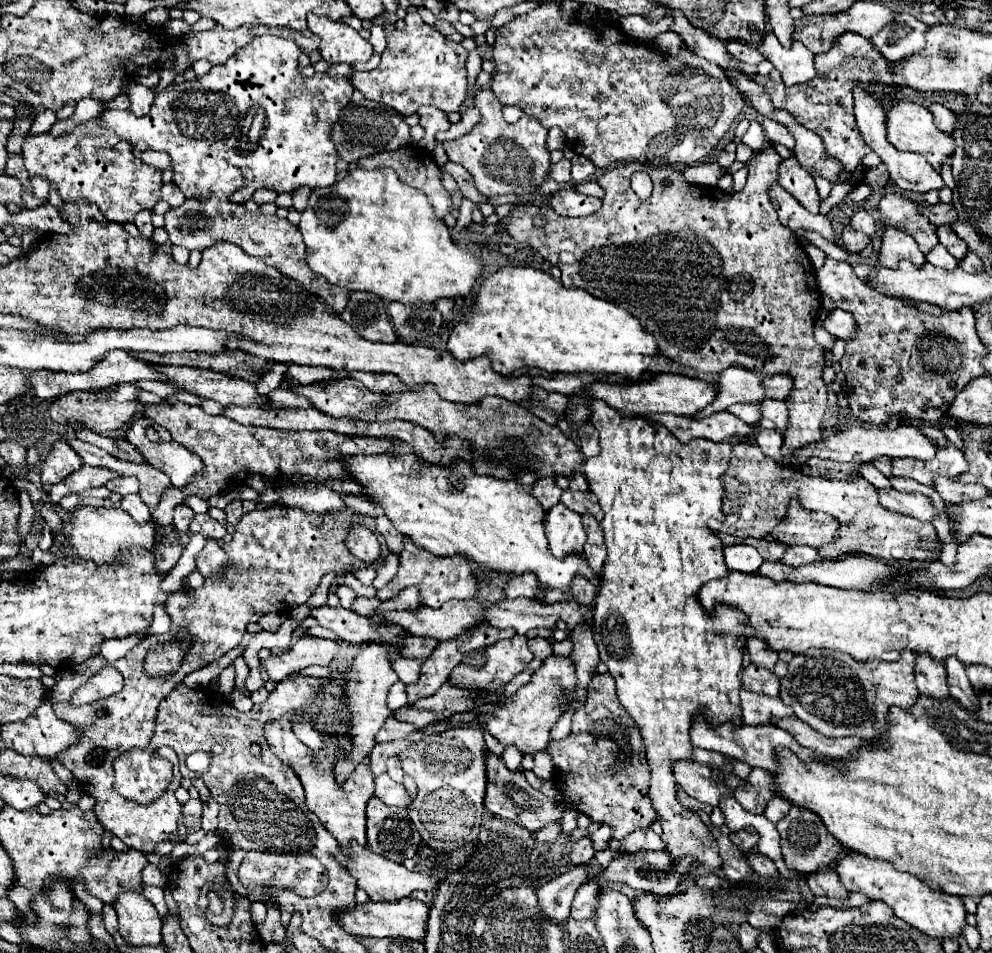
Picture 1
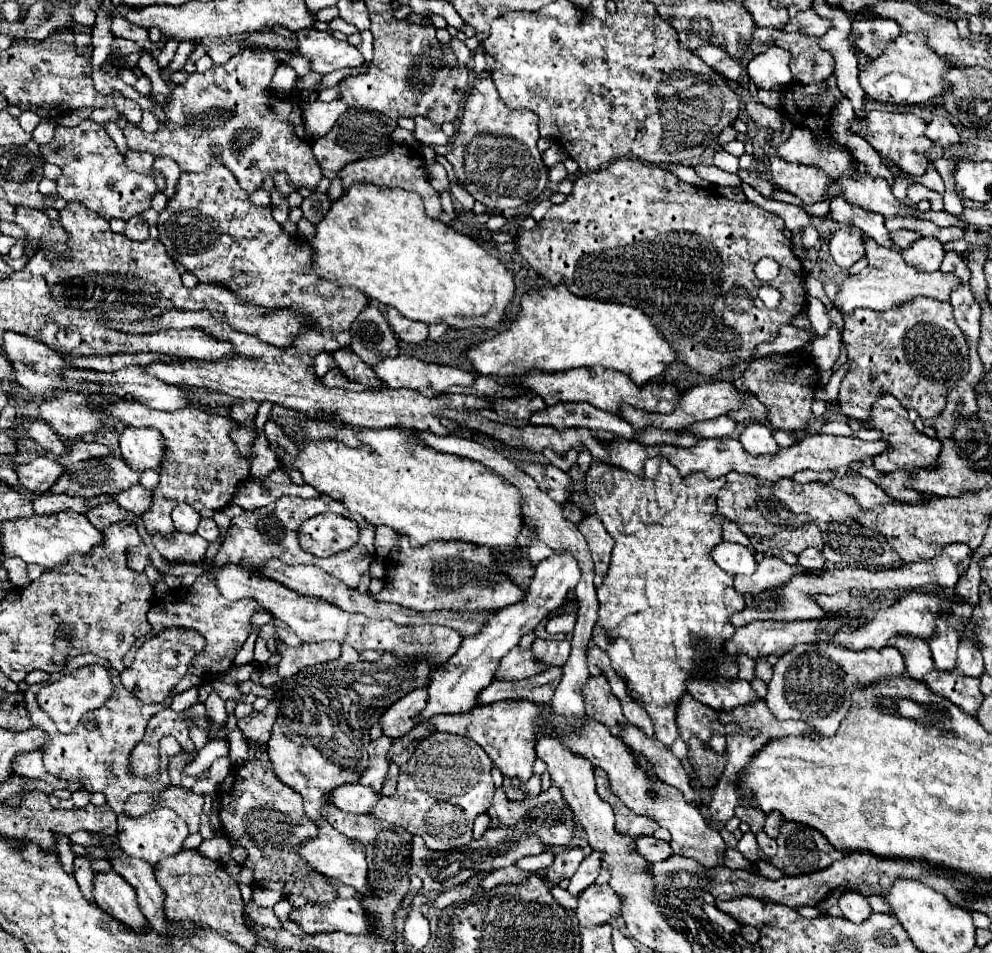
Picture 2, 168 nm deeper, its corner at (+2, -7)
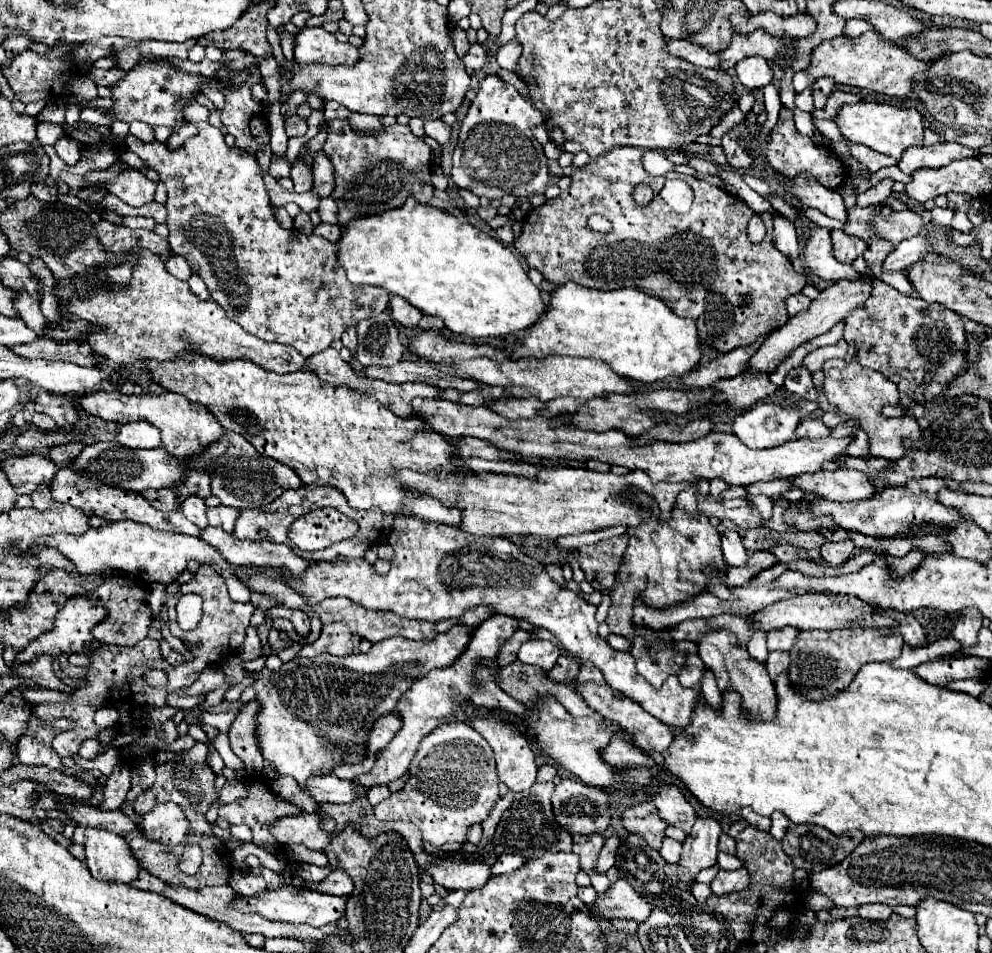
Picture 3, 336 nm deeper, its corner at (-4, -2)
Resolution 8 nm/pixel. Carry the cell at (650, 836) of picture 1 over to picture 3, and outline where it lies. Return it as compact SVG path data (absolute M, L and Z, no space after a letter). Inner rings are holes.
M664 838L662 840L662 848L660 848L660 856L670 862L670 864L676 864L680 860L680 852L682 852L682 844L672 840L672 838Z

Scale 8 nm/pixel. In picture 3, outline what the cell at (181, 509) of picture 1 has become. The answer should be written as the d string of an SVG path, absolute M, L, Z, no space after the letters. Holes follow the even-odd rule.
M188 496L182 502L180 510L196 526L200 526L200 528L206 528L208 526L208 522L206 522L206 506L204 506L204 500L200 496Z

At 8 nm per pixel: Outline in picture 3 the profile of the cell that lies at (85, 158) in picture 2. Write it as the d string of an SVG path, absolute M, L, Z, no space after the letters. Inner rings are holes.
M130 168L120 170L114 176L114 180L106 182L106 186L110 194L118 196L128 206L144 206L152 202L156 190L156 182L146 178L140 170L130 170Z

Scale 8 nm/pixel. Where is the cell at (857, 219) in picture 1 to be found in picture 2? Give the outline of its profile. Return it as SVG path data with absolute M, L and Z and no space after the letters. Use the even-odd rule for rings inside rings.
M870 237L864 241L864 247L866 247L866 257L868 257L868 267L862 269L858 275L846 277L840 285L838 299L830 301L830 307L838 309L842 317L850 315L858 307L892 309L896 305L912 301L914 297L932 297L932 299L938 299L938 301L948 301L952 289L960 285L958 279L950 273L942 273L942 271L922 273L922 271L910 267L902 259L900 253L896 253L892 249L886 249L886 247L880 247Z

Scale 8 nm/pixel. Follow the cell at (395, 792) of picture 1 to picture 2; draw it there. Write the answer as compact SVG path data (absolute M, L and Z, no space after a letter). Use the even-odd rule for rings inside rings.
M348 783L342 787L334 787L334 791L330 791L330 803L334 807L356 815L368 813L378 799L380 795L376 795L372 787L364 787L360 783L352 783L352 785Z

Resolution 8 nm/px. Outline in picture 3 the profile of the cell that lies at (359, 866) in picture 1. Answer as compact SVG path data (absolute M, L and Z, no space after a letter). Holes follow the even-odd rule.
M302 812L296 818L280 818L280 822L272 826L272 836L280 844L302 844L318 852L332 840L332 834L322 828L320 816L308 812Z

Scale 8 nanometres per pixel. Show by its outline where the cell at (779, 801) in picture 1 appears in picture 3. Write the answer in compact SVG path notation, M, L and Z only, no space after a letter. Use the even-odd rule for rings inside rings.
M774 812L774 814L770 816L770 820L772 820L770 834L772 834L776 840L782 840L782 838L784 838L784 834L786 834L786 830L788 830L790 820L788 820L784 814L780 814L780 812Z

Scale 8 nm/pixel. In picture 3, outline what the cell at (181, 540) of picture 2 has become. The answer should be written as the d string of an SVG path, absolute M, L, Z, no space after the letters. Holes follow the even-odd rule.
M62 464L62 470L56 474L56 478L52 480L50 488L52 488L52 498L56 502L64 502L76 508L82 508L82 512L86 516L102 516L110 522L114 520L124 520L130 518L134 522L142 522L148 524L156 530L168 530L168 532L182 532L188 536L200 536L200 528L196 524L192 524L190 520L184 518L184 514L180 510L176 512L160 512L156 508L152 508L140 494L132 494L132 490L120 490L120 488L112 488L112 486L104 486L92 478L84 478L84 474L76 474L72 472L72 464Z

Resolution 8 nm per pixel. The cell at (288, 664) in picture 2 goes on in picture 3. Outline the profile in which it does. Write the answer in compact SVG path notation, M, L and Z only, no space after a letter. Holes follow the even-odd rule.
M328 624L318 640L314 642L308 642L300 648L298 656L318 656L322 652L328 652L328 654L334 654L334 656L348 656L354 652L352 648L352 632L348 630L348 626L344 624Z

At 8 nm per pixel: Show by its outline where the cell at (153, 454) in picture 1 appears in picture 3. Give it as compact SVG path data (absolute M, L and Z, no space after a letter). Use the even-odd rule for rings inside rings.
M136 420L120 426L118 438L120 438L120 444L126 448L158 448L162 444L160 432L156 430L156 426L144 420Z

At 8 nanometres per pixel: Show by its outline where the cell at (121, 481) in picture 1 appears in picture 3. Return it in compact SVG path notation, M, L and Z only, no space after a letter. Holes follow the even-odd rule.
M160 488L160 490L144 490L140 492L148 504L152 504L156 510L164 510L164 512L170 512L170 510L178 510L180 504L176 500L176 492L170 490L170 488Z

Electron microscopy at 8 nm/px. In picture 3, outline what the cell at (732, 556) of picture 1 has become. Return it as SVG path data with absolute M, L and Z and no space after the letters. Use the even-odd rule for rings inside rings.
M726 530L722 534L722 552L724 552L724 560L728 566L746 566L748 564L750 552L744 548L740 534L734 530Z

